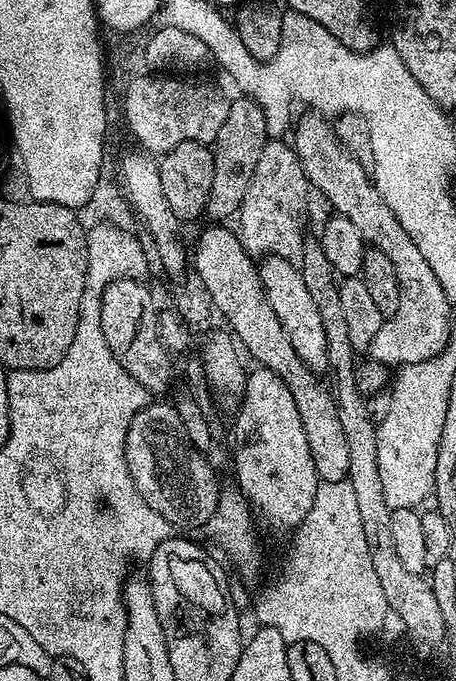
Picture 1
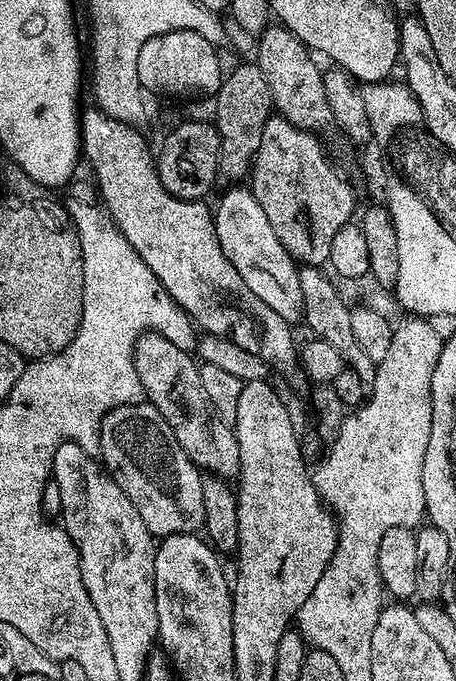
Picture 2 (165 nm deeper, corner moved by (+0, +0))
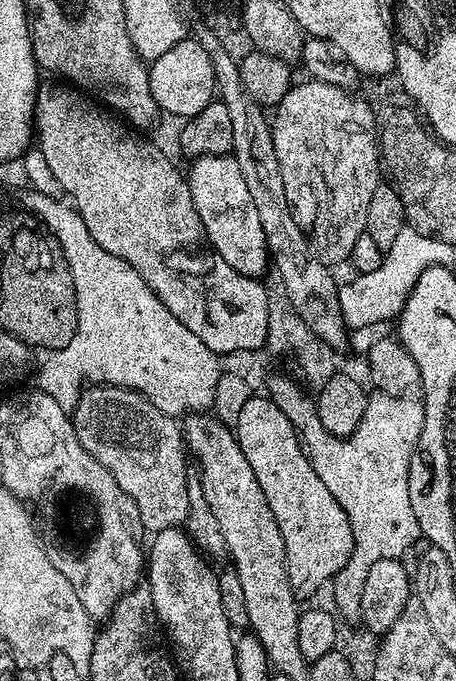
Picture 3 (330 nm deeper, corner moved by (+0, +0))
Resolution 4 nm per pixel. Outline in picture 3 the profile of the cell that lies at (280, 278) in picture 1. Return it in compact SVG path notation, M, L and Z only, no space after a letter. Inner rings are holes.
M232 154L198 156L191 164L192 169L186 172L190 198L194 198L194 210L198 210L198 218L212 248L222 254L222 258L230 267L238 270L238 274L263 277L270 268L270 251L240 165Z

